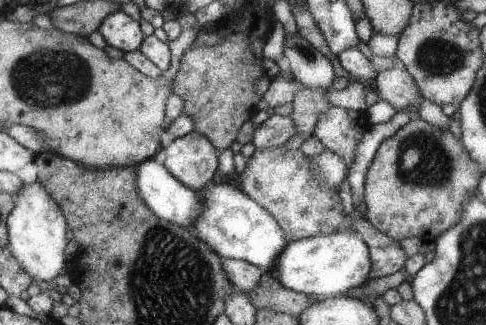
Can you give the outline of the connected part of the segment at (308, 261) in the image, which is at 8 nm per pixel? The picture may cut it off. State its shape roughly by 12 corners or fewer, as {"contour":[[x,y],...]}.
{"contour":[[358,233],[290,239],[269,272],[286,289],[338,297],[367,280]]}

